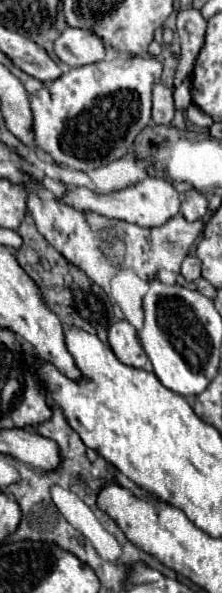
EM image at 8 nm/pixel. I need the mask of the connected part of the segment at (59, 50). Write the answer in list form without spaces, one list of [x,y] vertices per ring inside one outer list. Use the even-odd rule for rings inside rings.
[[[68,27],[54,41],[54,53],[62,63],[66,63],[70,67],[82,67],[82,65],[106,59],[108,49],[92,33],[86,33],[84,29]]]

